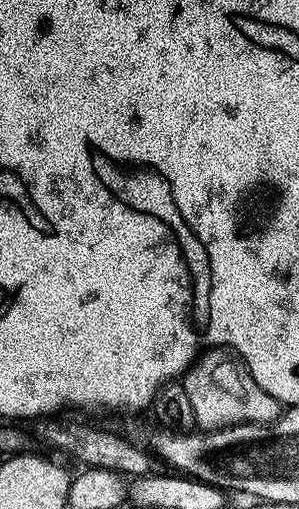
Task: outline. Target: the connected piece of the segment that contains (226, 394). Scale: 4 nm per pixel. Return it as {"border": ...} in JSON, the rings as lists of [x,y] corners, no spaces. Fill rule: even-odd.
{"border":[[[224,349],[201,350],[198,358],[184,372],[182,382],[186,397],[194,409],[196,427],[213,431],[235,423],[272,423],[282,413],[282,405],[258,381],[235,354]]]}

